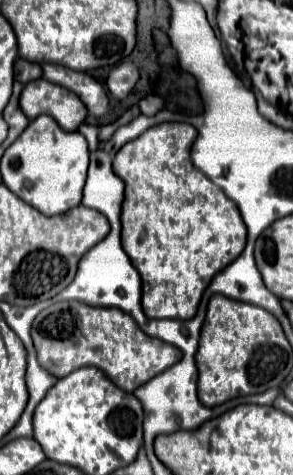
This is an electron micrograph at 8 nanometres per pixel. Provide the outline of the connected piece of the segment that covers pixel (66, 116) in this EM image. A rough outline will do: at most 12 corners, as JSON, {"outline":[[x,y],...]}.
{"outline":[[43,78],[19,104],[29,120],[47,114],[69,132],[87,118],[73,92]]}

